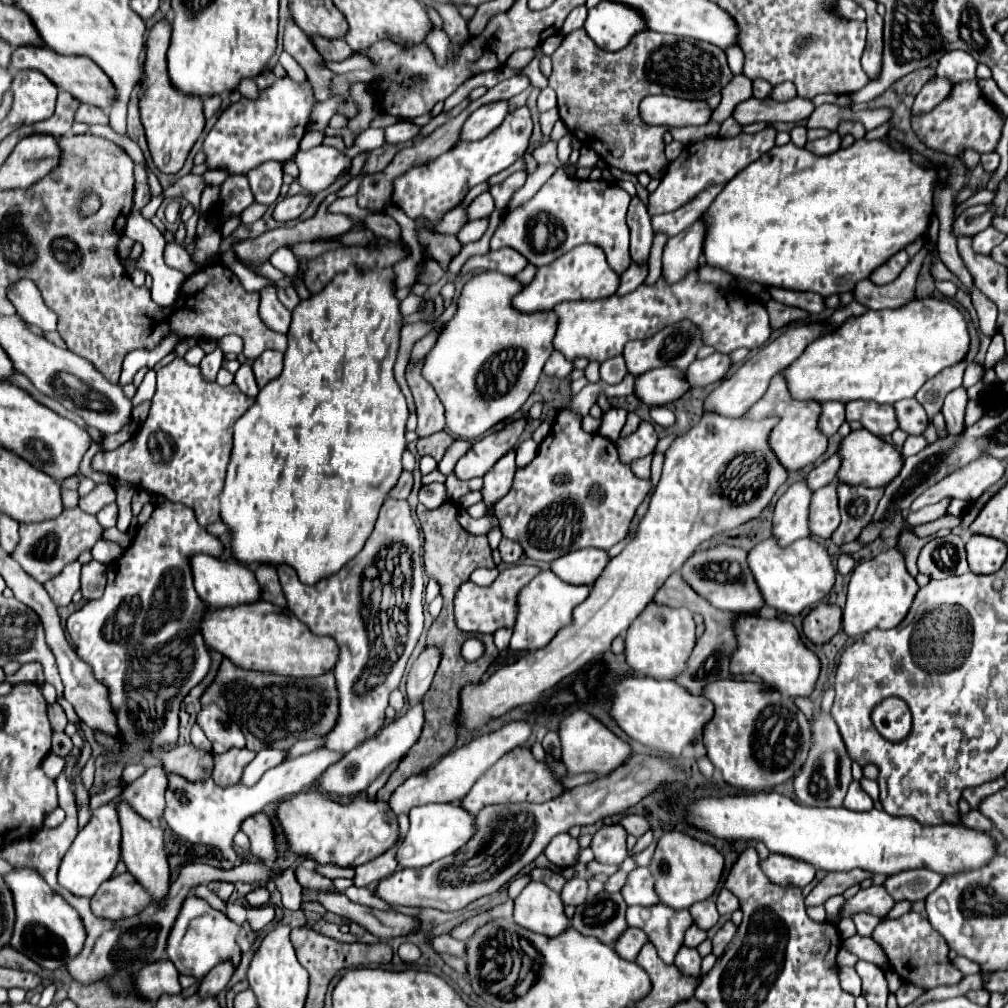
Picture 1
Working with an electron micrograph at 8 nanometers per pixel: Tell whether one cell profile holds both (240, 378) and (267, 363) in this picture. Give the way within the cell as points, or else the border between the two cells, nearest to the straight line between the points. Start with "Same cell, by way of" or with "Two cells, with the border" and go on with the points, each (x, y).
Two cells, with the border (250, 362), (250, 365), (253, 368), (255, 374), (256, 382), (258, 383), (258, 386), (261, 389)

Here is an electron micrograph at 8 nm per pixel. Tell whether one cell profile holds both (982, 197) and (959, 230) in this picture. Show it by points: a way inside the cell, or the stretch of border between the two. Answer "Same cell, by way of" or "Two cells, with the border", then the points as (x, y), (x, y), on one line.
Two cells, with the border (957, 217), (966, 208), (969, 208), (970, 206), (991, 203)

